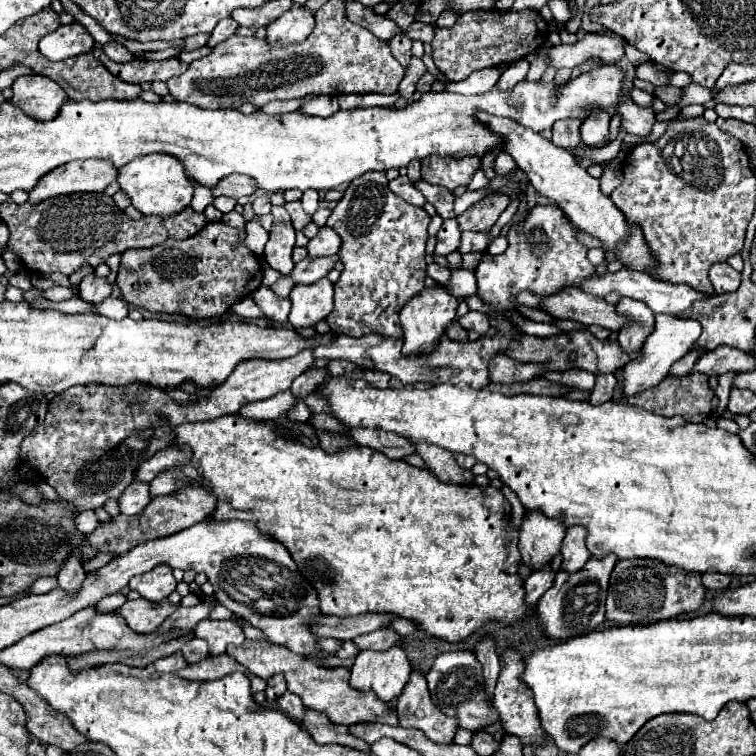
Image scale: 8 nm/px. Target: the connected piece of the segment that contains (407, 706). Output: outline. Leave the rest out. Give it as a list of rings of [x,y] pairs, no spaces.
[[[413,670],[409,684],[397,698],[399,724],[421,730],[435,744],[453,744],[453,736],[459,728],[457,720],[437,710],[427,690],[425,676]]]

